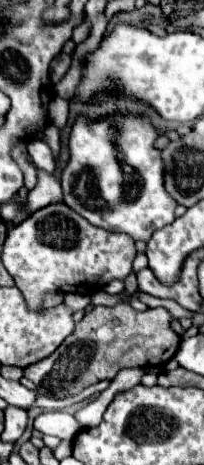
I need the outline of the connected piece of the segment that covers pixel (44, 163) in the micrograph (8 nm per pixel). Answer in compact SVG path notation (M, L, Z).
M31 140L28 142L28 154L36 169L53 173L56 168L56 160L48 145L42 140Z

